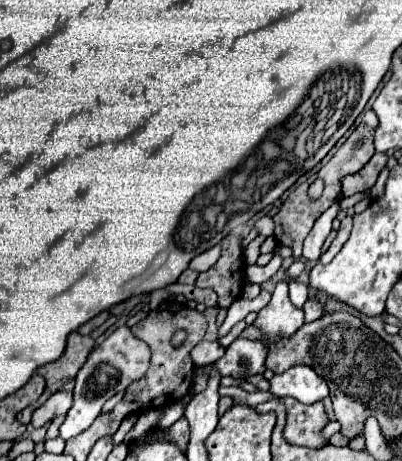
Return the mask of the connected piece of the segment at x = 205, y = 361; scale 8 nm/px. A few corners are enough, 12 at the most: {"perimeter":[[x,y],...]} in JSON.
{"perimeter":[[200,341],[192,349],[196,365],[210,365],[224,355],[218,341]]}

